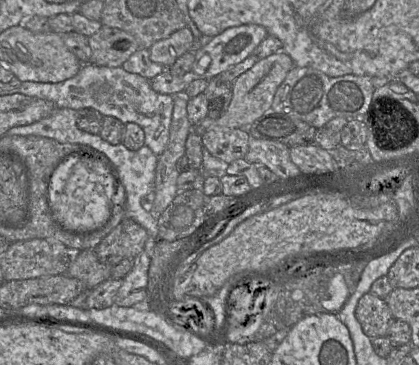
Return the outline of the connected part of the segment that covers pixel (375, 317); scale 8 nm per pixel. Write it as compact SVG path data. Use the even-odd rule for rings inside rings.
M370 292L359 299L355 315L369 338L386 336L388 327L394 319L386 300Z

